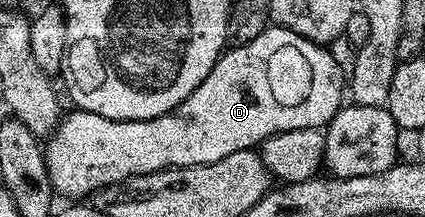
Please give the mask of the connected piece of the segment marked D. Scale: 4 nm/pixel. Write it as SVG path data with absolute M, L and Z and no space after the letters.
M270 26L259 34L259 38L251 38L251 42L226 47L211 74L207 74L207 78L195 86L189 97L154 120L108 120L99 114L80 110L73 110L70 116L68 113L53 129L44 145L45 166L58 197L89 198L97 189L132 176L162 172L165 168L219 162L219 158L227 158L227 154L235 154L244 148L256 149L264 140L280 132L324 129L342 108L341 92L343 96L346 88L346 77L342 75L328 47L311 42L286 28Z

